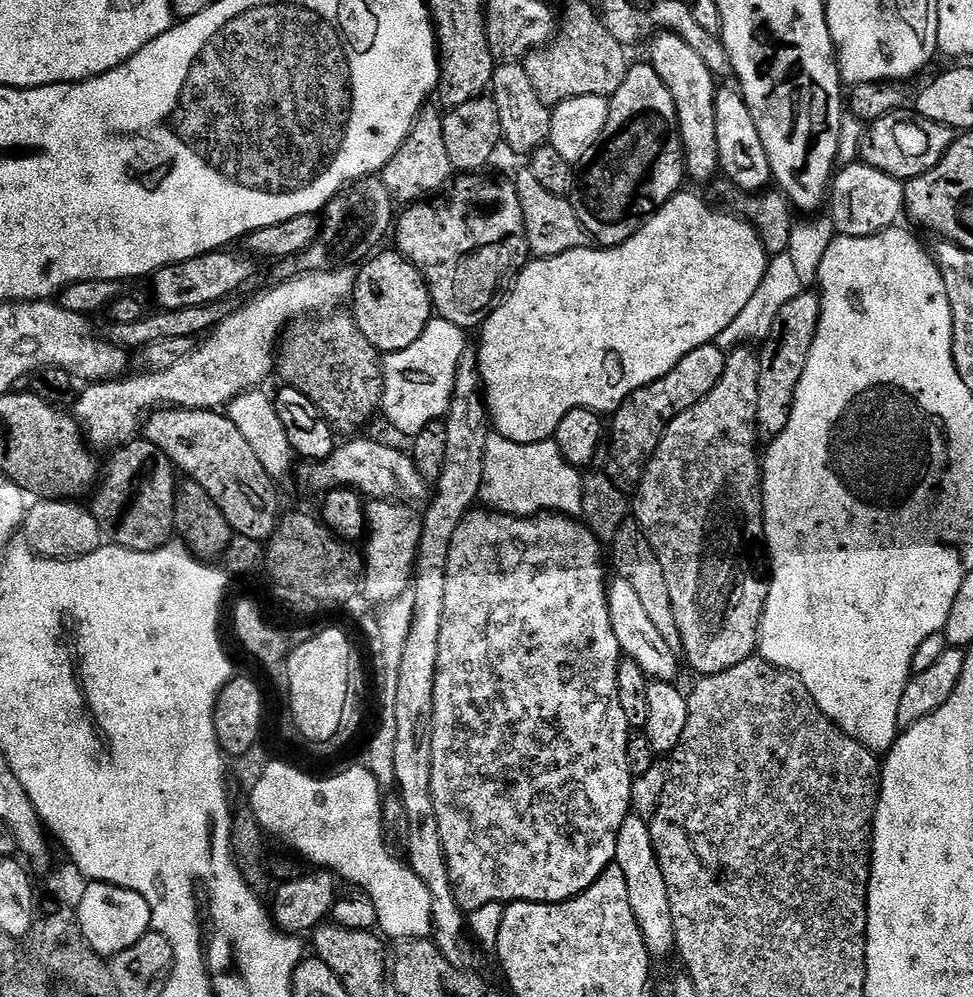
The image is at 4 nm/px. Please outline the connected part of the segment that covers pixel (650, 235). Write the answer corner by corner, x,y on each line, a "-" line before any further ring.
681,190
668,199
656,211
655,216
648,217
640,225
640,229
617,248
603,246
579,248
570,250
566,254
533,259
521,268
520,275
514,280
516,289
512,293
509,291
497,303
478,332
482,391
486,397
491,423
499,435
506,437
510,442
537,444
555,437
558,422
562,422
562,418
566,418
570,410
590,408
593,412
601,414
615,413
620,403
630,394
634,394
634,390
642,386
650,386
650,382
658,382
658,378
666,378
666,374
670,374
670,370
674,370
674,366
678,366
678,362
682,362
682,358
686,358
690,350
719,341
730,326
730,322
734,322
738,314
748,311
748,303
752,301
754,294
759,292
761,284
764,283
764,276
770,270
768,264
770,257
762,246
758,234
747,220
741,220
739,216
717,208
711,208
702,197

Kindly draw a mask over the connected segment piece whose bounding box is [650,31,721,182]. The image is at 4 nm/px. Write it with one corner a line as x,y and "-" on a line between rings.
661,31
653,35
650,40
652,44
652,57
650,63
652,69
666,82
670,94
674,98
674,106
680,123
680,141
684,143
684,167
687,175
696,180
717,179
721,171
720,154
718,152
718,133
716,120
714,118
714,102
718,91
718,81
712,75
710,66
702,62
698,50
682,42
673,32

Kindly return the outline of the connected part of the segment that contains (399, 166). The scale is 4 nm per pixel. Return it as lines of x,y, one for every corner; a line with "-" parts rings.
432,102
425,103
420,109
420,115
417,116
406,142
398,146
398,154
390,158
390,162
384,167
382,173
393,201
400,203
401,200
401,205
404,206
423,201
427,197
424,196
427,192
436,192
440,187
443,189
454,176
450,154
446,154
446,138
442,134
444,112
435,103
433,104

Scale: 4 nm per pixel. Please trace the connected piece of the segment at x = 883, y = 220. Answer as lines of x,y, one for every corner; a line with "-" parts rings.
855,162
841,167
833,175
830,185
830,219
835,231
842,236
866,238
884,232
897,223
904,212
904,184
892,176
874,170
874,166

